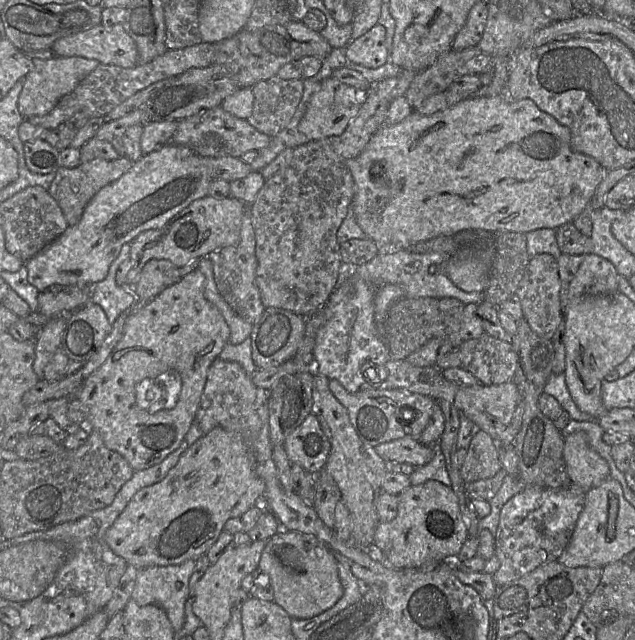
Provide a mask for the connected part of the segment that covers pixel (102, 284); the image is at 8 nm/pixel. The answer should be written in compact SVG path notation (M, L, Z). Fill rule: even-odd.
M131 243L124 244L119 255L111 263L105 279L96 283L91 289L90 301L102 307L111 325L121 313L137 302L135 295L130 292L129 285L120 286L115 280L120 264L130 258L130 252Z

